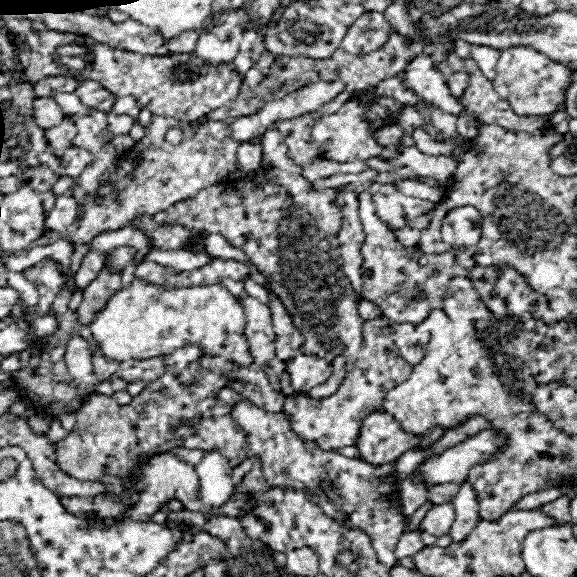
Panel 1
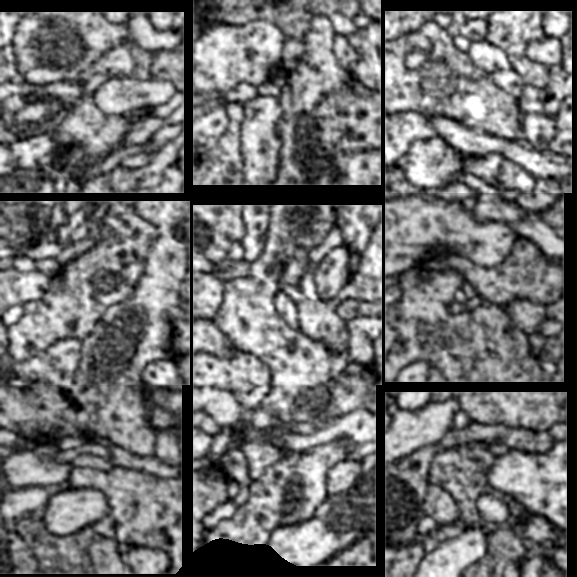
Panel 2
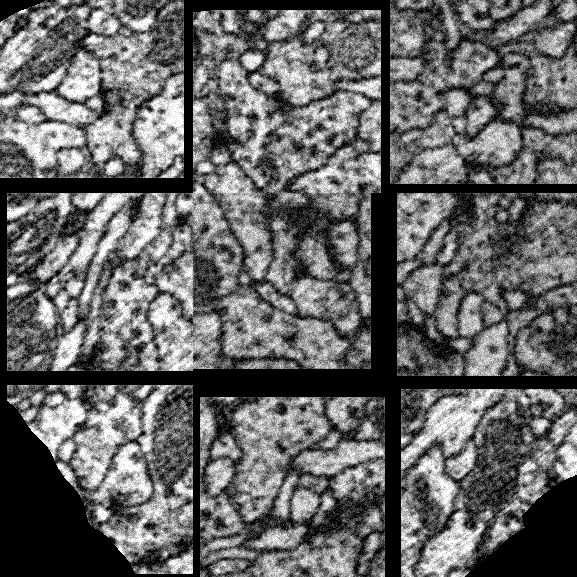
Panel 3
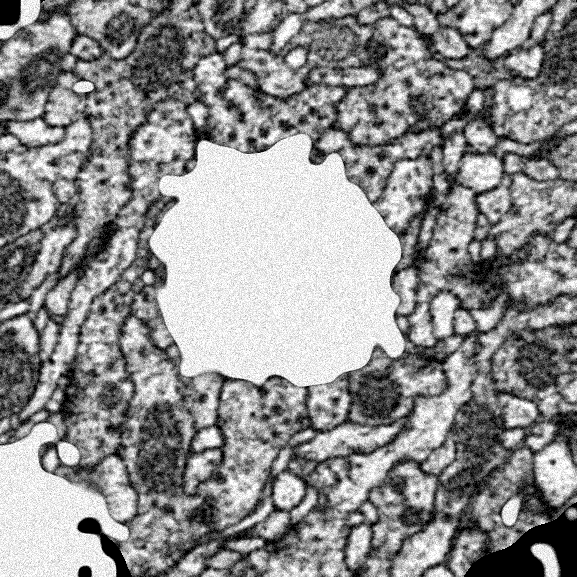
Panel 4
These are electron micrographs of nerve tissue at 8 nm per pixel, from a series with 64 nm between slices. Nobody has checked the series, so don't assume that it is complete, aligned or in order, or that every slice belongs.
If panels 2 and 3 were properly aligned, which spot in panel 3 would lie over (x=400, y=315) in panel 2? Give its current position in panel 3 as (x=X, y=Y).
(x=463, y=266)

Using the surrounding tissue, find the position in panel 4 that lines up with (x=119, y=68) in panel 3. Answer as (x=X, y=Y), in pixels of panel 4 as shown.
(x=105, y=94)

